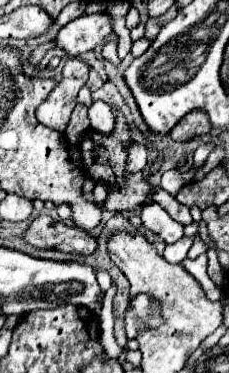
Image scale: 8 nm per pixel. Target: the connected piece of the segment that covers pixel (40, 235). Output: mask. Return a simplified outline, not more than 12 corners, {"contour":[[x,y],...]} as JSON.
{"contour":[[38,216],[24,232],[36,248],[92,254],[96,238],[52,216]]}

